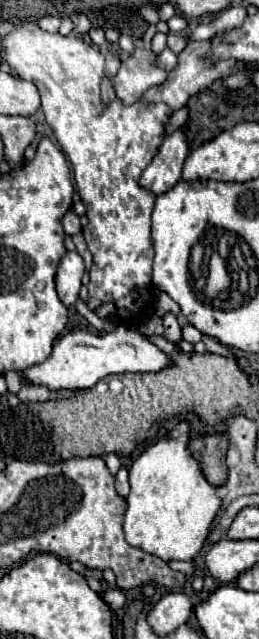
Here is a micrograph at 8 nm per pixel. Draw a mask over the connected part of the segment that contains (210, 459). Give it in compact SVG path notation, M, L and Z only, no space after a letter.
M227 434L199 436L189 442L189 450L193 452L193 458L201 464L203 476L215 488L227 480L227 464L225 464L227 446L229 446Z

